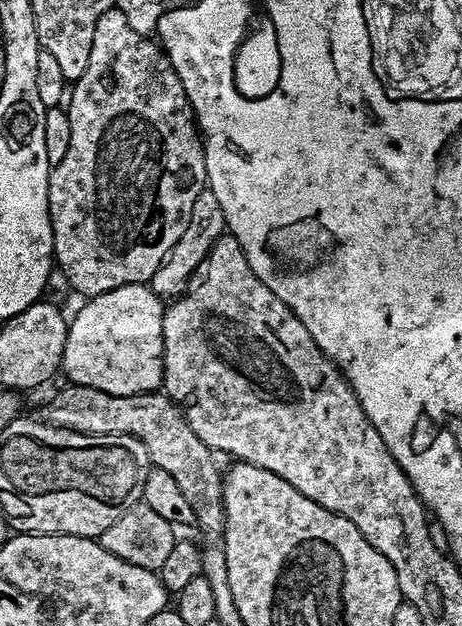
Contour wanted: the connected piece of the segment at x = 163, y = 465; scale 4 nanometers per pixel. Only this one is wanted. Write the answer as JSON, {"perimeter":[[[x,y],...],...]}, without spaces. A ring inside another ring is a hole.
{"perimeter":[[[65,385],[65,390],[60,390],[38,413],[39,421],[49,422],[51,426],[61,426],[74,432],[93,434],[94,436],[134,436],[142,440],[142,444],[148,453],[148,461],[155,469],[174,476],[178,489],[190,508],[194,508],[196,517],[195,525],[201,526],[210,533],[219,535],[224,529],[224,484],[222,470],[216,467],[217,455],[190,428],[190,424],[184,419],[184,411],[163,392],[151,390],[145,394],[134,396],[114,396],[110,392],[102,392],[98,388],[89,386]]]}

